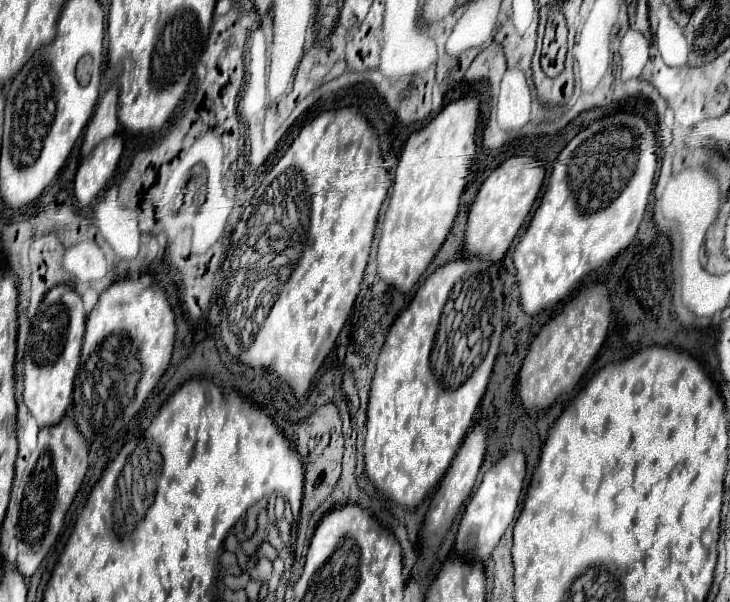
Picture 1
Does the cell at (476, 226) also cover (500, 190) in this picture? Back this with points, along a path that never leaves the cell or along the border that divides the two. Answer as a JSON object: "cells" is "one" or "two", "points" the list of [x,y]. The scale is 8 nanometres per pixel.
{"cells":"one","points":[[488,208]]}

